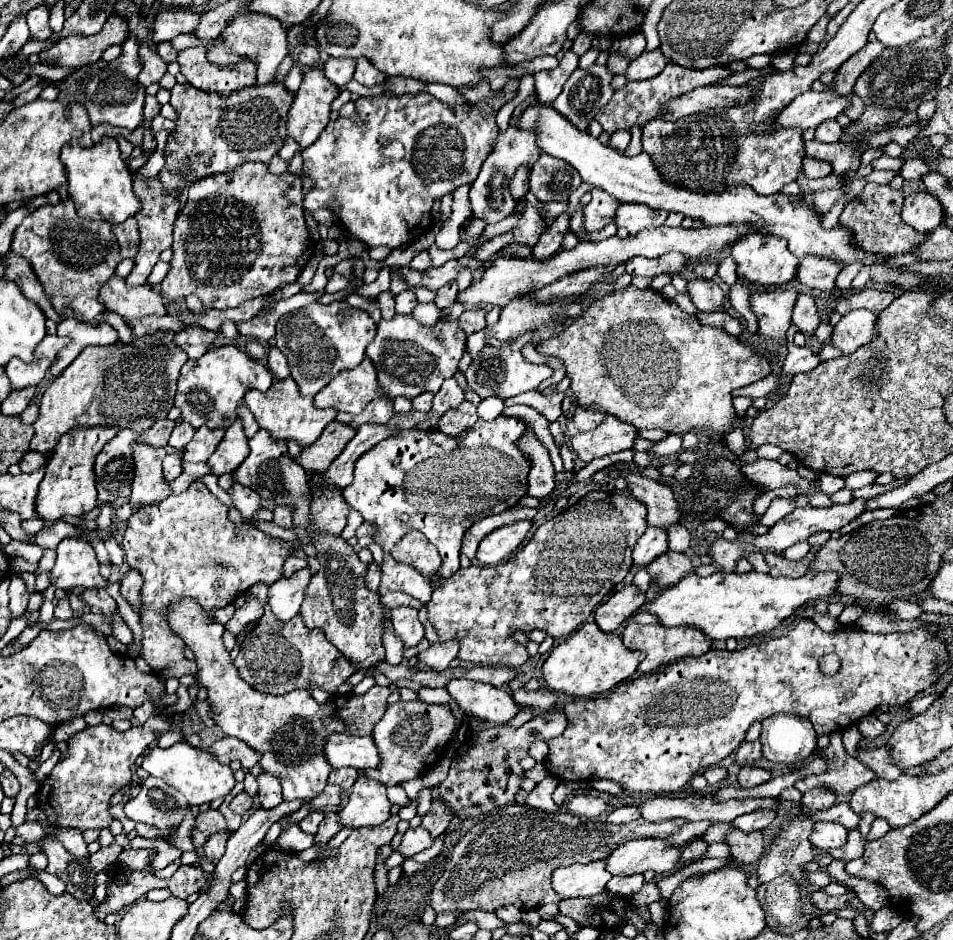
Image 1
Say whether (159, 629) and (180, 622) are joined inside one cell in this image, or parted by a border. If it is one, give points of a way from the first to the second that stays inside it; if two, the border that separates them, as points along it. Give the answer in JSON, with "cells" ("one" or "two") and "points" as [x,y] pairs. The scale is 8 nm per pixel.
{"cells":"two","points":[[184,642],[183,639],[180,639],[179,635],[176,635],[176,632],[172,631],[171,625],[168,623],[169,608],[172,605],[176,604]]}

